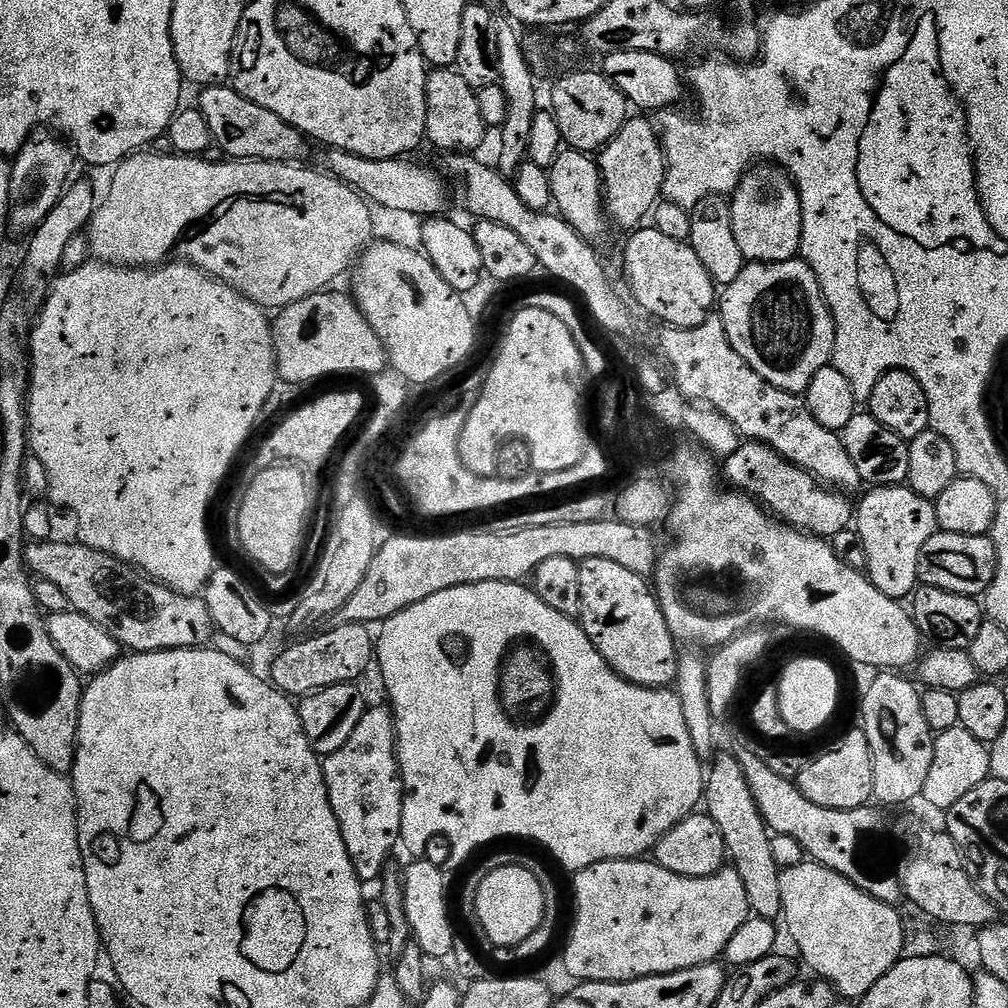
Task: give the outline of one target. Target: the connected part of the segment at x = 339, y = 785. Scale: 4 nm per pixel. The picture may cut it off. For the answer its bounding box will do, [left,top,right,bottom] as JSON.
[322,707,404,882]

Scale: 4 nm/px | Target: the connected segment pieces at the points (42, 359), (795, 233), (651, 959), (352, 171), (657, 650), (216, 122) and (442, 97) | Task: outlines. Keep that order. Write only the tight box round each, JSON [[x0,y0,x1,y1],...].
[[28,262,278,596],[731,162,802,264],[564,858,750,984],[323,148,448,218],[578,558,680,688],[198,86,310,162],[426,68,490,154]]

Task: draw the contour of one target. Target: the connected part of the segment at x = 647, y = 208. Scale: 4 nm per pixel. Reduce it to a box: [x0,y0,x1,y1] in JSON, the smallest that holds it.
[598,118,668,230]

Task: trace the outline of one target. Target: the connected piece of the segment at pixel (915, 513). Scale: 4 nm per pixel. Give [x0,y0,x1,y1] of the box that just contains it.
[854,487,938,601]

